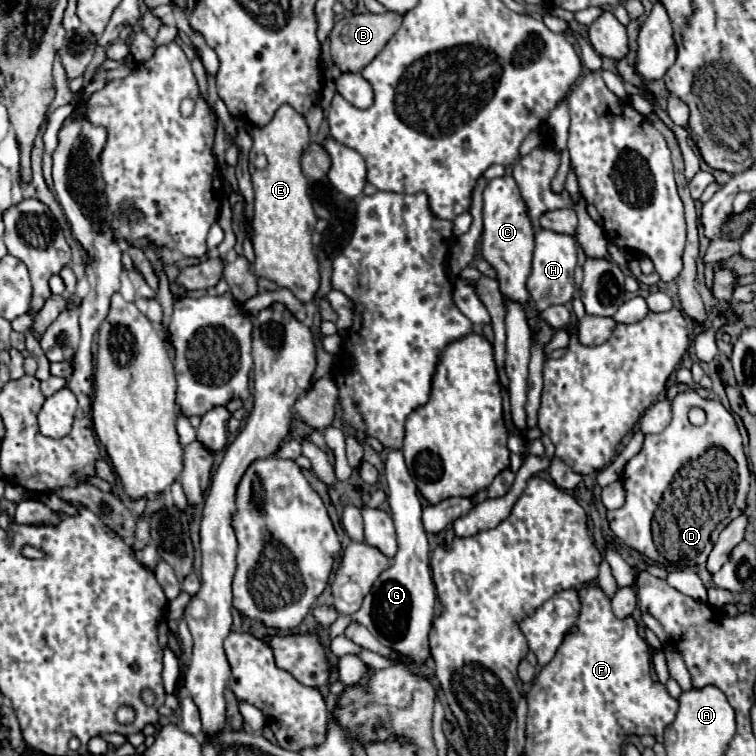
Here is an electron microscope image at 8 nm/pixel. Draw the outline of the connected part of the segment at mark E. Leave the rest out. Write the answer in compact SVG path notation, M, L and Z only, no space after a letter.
M282 105L274 119L266 127L252 127L252 139L254 139L254 153L262 153L268 159L268 167L262 171L252 171L252 185L254 185L254 251L256 259L252 263L252 273L256 277L264 277L274 281L278 287L290 289L296 299L300 299L304 305L310 303L318 291L318 263L312 253L312 231L318 221L312 201L309 196L309 183L302 175L300 169L300 157L310 145L310 133L308 125L302 115L298 115L290 105Z

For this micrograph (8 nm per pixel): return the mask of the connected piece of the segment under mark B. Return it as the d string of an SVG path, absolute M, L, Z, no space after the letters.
M392 11L384 15L366 13L366 15L352 15L352 17L340 19L330 31L330 41L332 41L330 51L332 51L334 63L340 67L342 73L360 73L384 49L388 39L398 31L400 23L402 23L402 15Z

